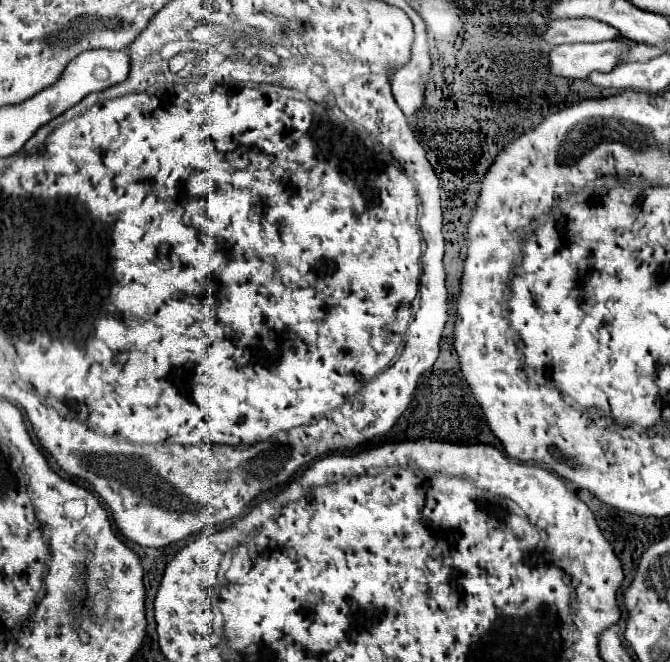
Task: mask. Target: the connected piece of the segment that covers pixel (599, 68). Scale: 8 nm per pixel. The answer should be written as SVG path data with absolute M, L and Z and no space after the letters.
M616 40L598 44L564 44L550 52L550 70L556 76L588 78L592 72L610 72L622 62L628 48Z

